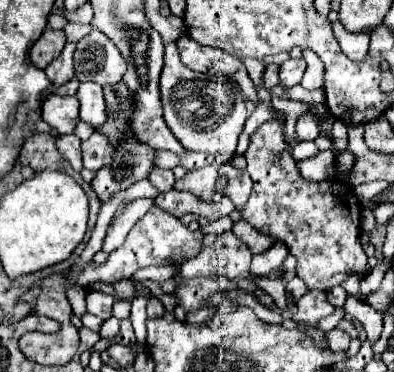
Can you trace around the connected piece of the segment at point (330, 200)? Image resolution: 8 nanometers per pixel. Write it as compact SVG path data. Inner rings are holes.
M269 120L251 134L245 158L253 192L241 216L289 248L297 258L297 276L305 280L309 290L327 292L343 284L351 272L367 270L367 256L359 242L361 206L351 184L345 180L305 180L295 166L279 120ZM309 254L319 256L309 262Z

